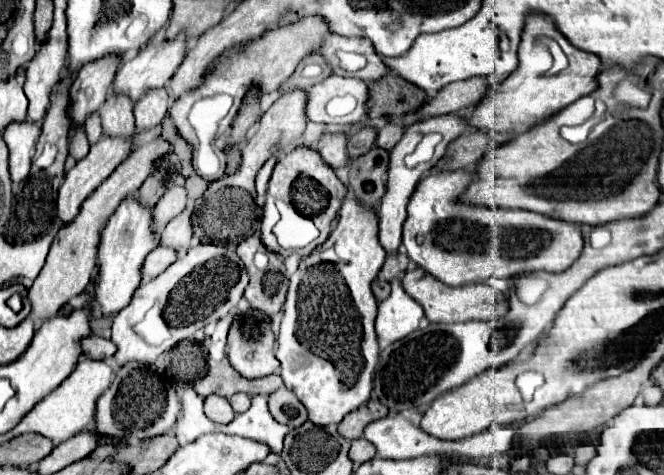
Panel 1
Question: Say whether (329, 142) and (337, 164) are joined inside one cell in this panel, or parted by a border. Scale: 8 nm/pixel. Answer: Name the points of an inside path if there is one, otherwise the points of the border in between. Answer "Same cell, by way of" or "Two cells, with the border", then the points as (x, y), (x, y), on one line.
Same cell, by way of (337, 153)

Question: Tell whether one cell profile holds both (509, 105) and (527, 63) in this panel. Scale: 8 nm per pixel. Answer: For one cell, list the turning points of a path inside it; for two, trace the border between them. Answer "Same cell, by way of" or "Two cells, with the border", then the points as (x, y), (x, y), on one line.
Same cell, by way of (523, 89)

